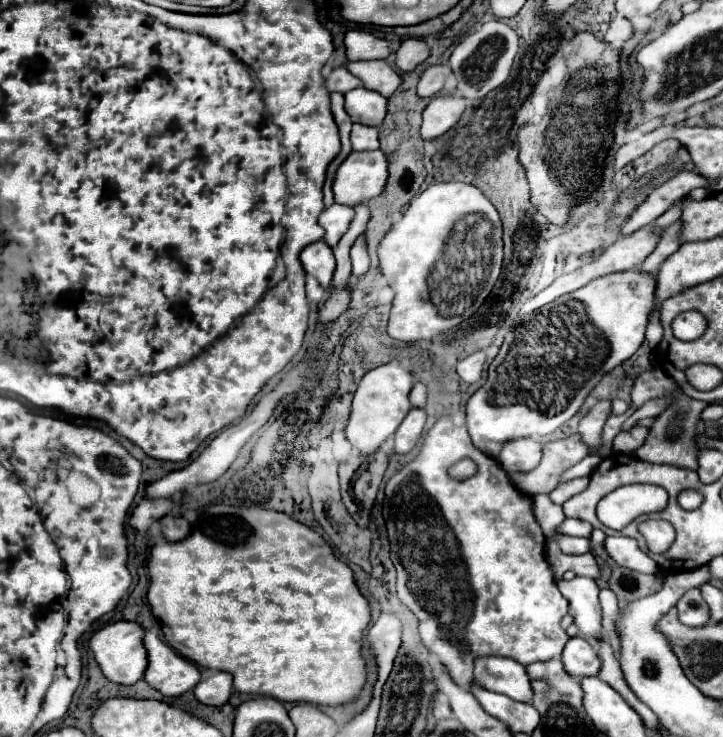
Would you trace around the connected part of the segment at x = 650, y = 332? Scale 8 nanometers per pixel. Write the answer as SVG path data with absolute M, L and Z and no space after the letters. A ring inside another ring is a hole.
M658 309L650 317L650 323L648 323L648 329L646 329L646 339L650 343L650 349L654 349L662 339L662 327L660 327L660 321L658 321Z

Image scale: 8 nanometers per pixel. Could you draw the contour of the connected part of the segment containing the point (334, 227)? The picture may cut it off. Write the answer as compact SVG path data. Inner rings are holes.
M338 203L326 207L320 213L318 223L324 227L324 231L326 231L324 241L330 247L336 247L336 243L340 241L340 237L348 231L348 227L352 223L352 217L354 217L354 209L346 207L346 205L338 205Z

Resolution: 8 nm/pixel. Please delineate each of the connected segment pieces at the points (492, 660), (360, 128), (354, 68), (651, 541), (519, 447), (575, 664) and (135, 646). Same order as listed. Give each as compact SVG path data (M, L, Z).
M480 657L474 669L476 683L514 701L530 703L534 697L526 667L508 657Z
M354 125L352 127L352 149L354 151L370 151L378 149L378 129L376 127L364 127L364 125Z
M356 61L348 63L348 69L362 79L366 89L378 91L386 99L390 99L402 83L400 73L388 61Z
M648 519L640 523L638 529L652 553L664 553L674 543L674 527L668 521Z
M526 437L506 443L498 455L498 463L504 467L504 471L532 471L532 467L540 463L540 455L542 443Z
M582 637L568 639L562 651L562 663L564 669L574 677L598 675L600 671L600 659L596 655L596 649Z
M116 621L94 633L90 639L90 649L102 669L102 673L120 685L134 685L144 677L148 667L148 653L144 649L144 627L138 621Z

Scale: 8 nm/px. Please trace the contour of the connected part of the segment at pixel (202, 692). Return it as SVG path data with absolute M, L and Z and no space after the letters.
M216 671L204 677L196 687L194 695L204 705L224 705L232 695L232 675L226 671Z

